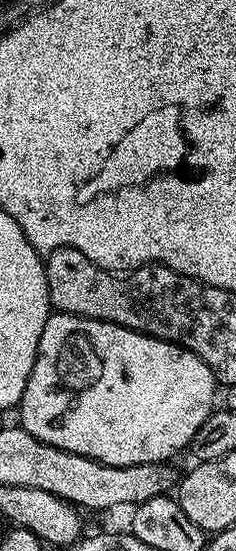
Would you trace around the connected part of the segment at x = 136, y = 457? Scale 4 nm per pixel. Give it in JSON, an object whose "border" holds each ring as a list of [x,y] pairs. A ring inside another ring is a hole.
{"border":[[[53,312],[46,319],[46,327],[42,327],[42,339],[38,339],[38,355],[34,359],[34,371],[30,371],[30,379],[26,383],[26,391],[22,391],[22,399],[18,406],[20,413],[19,424],[34,439],[42,443],[50,443],[62,451],[70,451],[74,455],[82,455],[94,459],[103,465],[110,467],[134,467],[142,463],[158,463],[159,461],[168,463],[173,460],[175,453],[180,453],[189,448],[198,435],[198,427],[206,423],[218,405],[218,382],[216,376],[194,355],[189,349],[183,349],[180,345],[175,345],[172,341],[163,341],[157,337],[151,337],[149,333],[140,333],[137,329],[127,329],[114,323],[96,321],[93,317],[80,317],[77,313],[57,313]]]}

